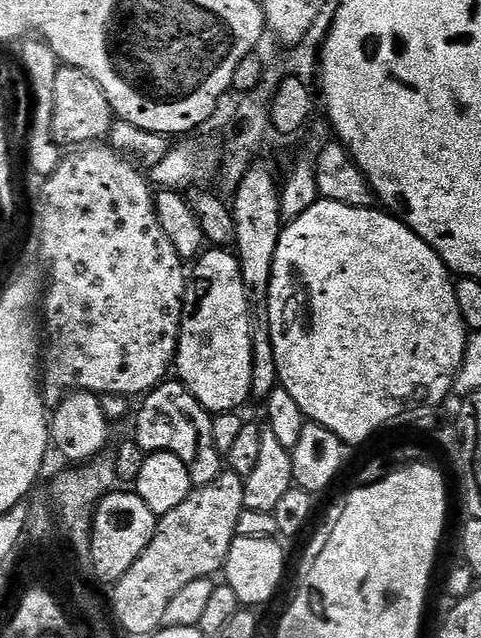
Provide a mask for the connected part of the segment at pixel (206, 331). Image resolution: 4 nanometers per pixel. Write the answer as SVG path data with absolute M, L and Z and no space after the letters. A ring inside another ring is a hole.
M208 249L195 260L184 293L184 315L180 319L180 340L176 346L174 371L209 413L236 411L252 394L252 322L248 316L248 294L242 281L240 261L228 249Z

